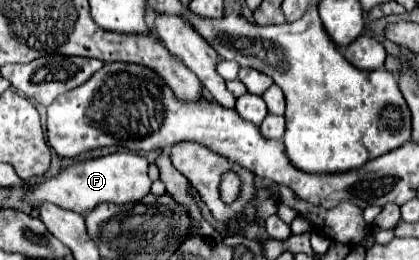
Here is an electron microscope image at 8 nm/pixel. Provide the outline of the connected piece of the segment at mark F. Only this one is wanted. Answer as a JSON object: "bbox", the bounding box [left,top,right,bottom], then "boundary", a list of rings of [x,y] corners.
{"bbox":[28,152,152,214],"boundary":[[[116,152],[104,158],[76,162],[56,178],[36,182],[32,196],[28,198],[32,204],[38,202],[54,202],[64,210],[72,210],[78,214],[88,214],[98,202],[112,202],[112,204],[128,204],[138,202],[150,192],[152,180],[148,176],[148,160],[146,156],[134,152]]]}

